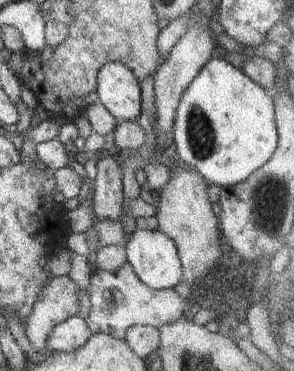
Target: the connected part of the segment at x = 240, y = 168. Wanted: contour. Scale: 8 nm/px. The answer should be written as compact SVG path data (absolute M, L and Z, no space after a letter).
M211 59L184 91L175 112L174 143L181 161L195 170L209 185L229 187L250 178L276 152L277 133L272 93L248 78L226 59Z

